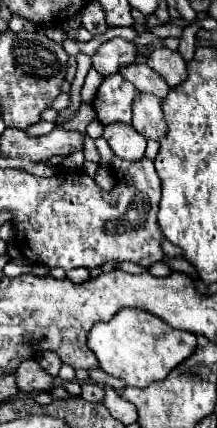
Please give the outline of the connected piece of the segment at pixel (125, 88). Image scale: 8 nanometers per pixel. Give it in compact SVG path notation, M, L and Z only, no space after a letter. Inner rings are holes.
M120 73L104 77L94 97L94 111L104 125L130 123L132 101L138 95L136 87L126 81Z

